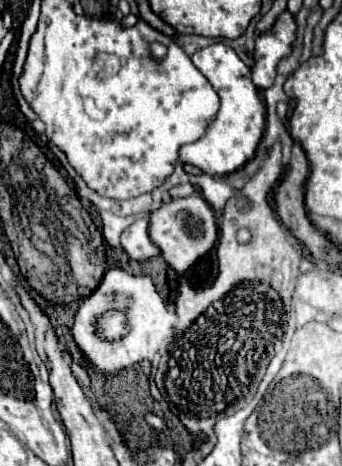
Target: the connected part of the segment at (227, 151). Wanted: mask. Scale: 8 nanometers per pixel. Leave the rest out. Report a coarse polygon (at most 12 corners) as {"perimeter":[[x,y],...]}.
{"perimeter":[[212,43],[191,60],[218,93],[206,133],[182,163],[212,177],[254,157],[266,107],[248,65]]}

